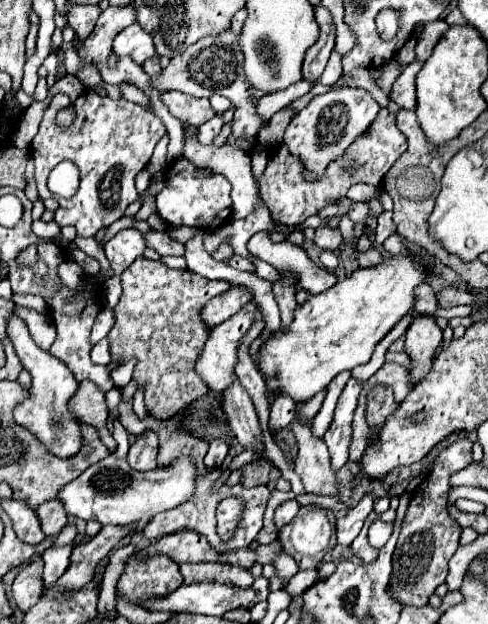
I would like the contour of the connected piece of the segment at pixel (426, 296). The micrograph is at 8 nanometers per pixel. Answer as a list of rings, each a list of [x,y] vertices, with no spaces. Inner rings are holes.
[[[427,283],[419,285],[415,289],[415,295],[417,295],[415,311],[419,311],[419,313],[435,313],[439,309],[437,297],[435,297],[435,291],[431,289],[431,285],[427,285]]]

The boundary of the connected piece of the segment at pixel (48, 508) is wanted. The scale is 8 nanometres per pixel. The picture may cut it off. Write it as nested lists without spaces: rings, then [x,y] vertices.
[[[57,497],[39,505],[35,511],[39,515],[45,535],[57,535],[67,525],[67,515],[63,513],[63,505],[59,505]]]

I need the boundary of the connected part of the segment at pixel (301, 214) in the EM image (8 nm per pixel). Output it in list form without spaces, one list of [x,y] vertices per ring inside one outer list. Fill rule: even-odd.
[[[385,107],[379,111],[379,117],[375,117],[375,121],[371,123],[371,129],[367,129],[363,137],[357,137],[353,145],[347,147],[347,153],[343,153],[343,157],[331,161],[325,173],[319,175],[315,181],[307,181],[303,161],[287,153],[287,145],[279,145],[279,149],[273,155],[269,153],[267,167],[259,181],[259,187],[263,191],[263,203],[267,205],[275,221],[285,225],[301,225],[307,217],[317,215],[329,203],[335,203],[339,197],[345,197],[351,185],[355,183],[379,185],[385,173],[391,169],[391,165],[405,153],[405,149],[407,141],[395,125],[395,115],[389,113]]]

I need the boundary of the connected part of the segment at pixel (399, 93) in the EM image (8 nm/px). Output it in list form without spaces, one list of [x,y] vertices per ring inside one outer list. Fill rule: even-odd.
[[[413,61],[413,63],[405,65],[401,75],[393,83],[391,99],[403,109],[415,109],[415,105],[417,105],[417,101],[415,101],[415,75],[421,67],[423,67],[423,61]]]

